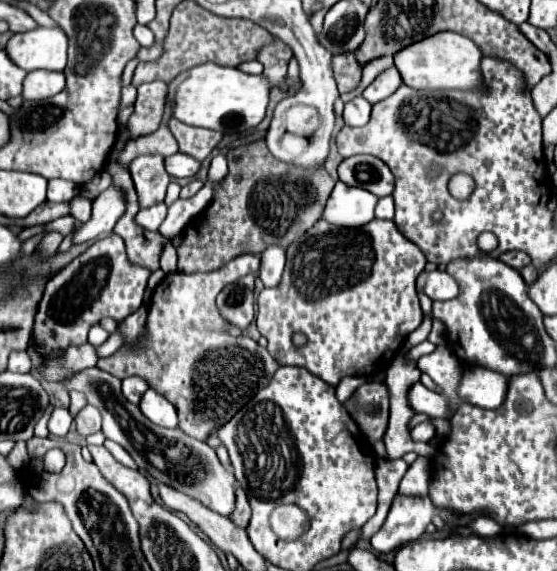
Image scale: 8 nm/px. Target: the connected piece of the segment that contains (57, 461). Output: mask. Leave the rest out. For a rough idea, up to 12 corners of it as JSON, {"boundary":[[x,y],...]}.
{"boundary":[[54,448],[43,457],[44,470],[61,472],[66,464],[62,450]]}

